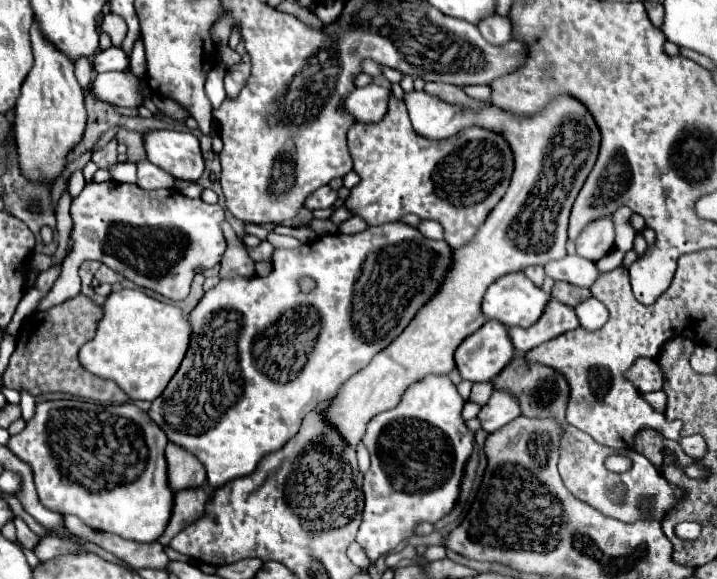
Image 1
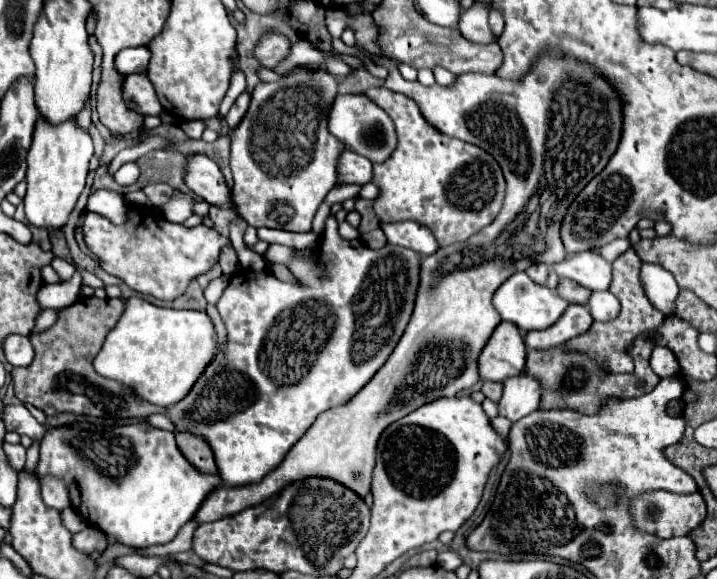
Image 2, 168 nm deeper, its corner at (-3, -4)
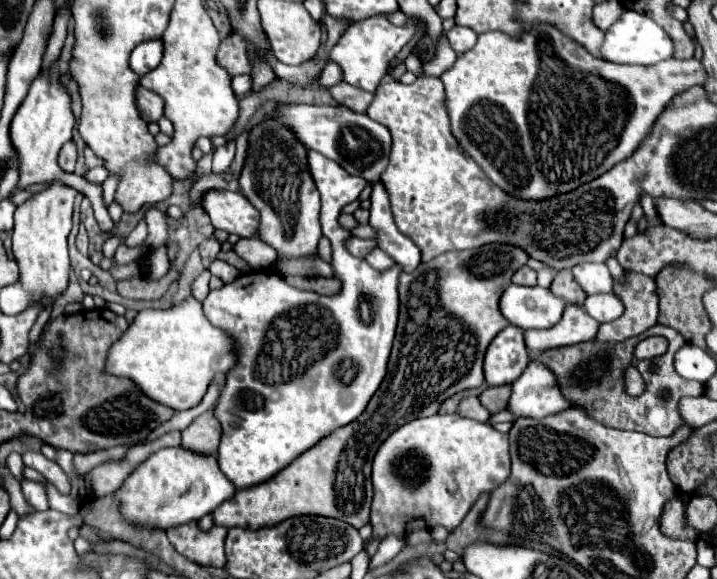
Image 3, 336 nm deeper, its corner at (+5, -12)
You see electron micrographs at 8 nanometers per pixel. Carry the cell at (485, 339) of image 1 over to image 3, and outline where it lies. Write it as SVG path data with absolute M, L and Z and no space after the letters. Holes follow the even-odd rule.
M506 326L490 342L484 356L484 378L488 386L512 384L528 366L530 356L524 344L524 332Z

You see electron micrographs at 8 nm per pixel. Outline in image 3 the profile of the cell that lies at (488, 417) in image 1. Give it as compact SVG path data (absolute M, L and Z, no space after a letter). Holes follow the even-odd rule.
M530 362L522 376L512 384L512 396L506 406L516 420L544 418L566 408L570 408L570 404L558 392L554 374L538 362Z

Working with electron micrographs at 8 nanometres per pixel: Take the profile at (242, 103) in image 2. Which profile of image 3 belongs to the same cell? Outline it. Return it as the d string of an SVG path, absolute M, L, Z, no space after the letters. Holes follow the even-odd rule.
M234 138L226 144L226 146L220 146L220 148L216 148L216 152L214 152L214 162L212 162L212 172L224 172L228 166L230 166L230 162L232 162L232 158L234 158Z

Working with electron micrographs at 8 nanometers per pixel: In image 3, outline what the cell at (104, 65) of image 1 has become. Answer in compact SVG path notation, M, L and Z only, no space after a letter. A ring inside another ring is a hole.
M150 40L142 42L140 46L134 48L130 56L130 68L134 74L144 76L148 74L156 64L162 60L162 40Z

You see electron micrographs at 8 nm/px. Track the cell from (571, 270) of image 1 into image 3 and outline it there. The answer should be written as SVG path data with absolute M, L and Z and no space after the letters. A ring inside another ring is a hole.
M584 262L584 264L576 264L574 268L570 268L570 272L586 294L612 292L612 276L606 264Z

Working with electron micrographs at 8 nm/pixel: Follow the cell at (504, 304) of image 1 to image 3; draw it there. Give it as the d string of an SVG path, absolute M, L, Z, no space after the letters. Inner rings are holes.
M510 284L502 298L500 298L500 312L502 316L522 330L544 330L552 328L562 312L564 312L562 300L558 300L550 290L540 286L518 286Z

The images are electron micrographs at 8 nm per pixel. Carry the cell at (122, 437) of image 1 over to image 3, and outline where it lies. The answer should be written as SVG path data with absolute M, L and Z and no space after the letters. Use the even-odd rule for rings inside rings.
M178 446L162 448L140 462L112 496L118 500L118 510L130 526L166 532L168 528L198 522L204 514L210 514L218 504L234 496L234 492L236 488L218 468L216 456L194 454Z

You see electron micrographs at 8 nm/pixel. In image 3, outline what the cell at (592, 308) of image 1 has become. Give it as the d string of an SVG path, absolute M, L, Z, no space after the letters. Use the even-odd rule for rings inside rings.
M610 292L610 294L594 294L594 296L588 296L586 302L584 302L584 310L590 312L590 316L594 320L598 320L598 322L612 322L618 316L622 316L624 306L618 300L618 296Z

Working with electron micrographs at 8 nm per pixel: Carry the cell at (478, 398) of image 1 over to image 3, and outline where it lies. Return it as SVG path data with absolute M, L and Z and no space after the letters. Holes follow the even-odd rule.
M496 386L496 388L484 388L482 394L478 396L482 406L488 408L490 414L500 412L506 408L508 398L510 398L510 386Z

